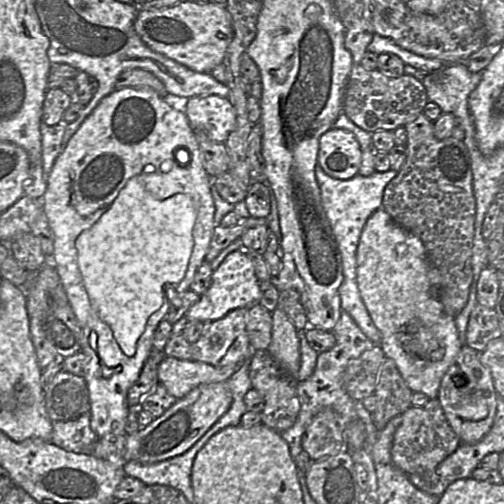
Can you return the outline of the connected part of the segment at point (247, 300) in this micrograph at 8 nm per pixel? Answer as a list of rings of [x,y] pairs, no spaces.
[[[239,249],[230,253],[212,274],[212,282],[208,290],[200,296],[184,315],[188,321],[208,322],[225,317],[229,312],[248,308],[260,299],[260,281],[255,274],[255,268],[250,254]]]

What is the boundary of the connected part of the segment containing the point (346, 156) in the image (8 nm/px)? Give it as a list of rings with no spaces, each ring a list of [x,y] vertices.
[[[331,128],[319,138],[317,162],[331,177],[346,180],[359,169],[362,149],[355,135],[340,128]]]

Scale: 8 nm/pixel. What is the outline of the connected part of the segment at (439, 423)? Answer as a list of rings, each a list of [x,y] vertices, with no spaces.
[[[438,397],[429,400],[422,407],[411,406],[402,414],[401,418],[402,421],[393,436],[392,462],[405,474],[419,474],[430,486],[437,485],[437,466],[461,444],[460,438],[446,419]]]

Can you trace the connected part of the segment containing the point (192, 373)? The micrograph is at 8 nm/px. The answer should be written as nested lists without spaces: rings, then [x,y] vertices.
[[[166,356],[158,367],[159,383],[177,400],[201,384],[227,381],[243,363],[224,367]]]

